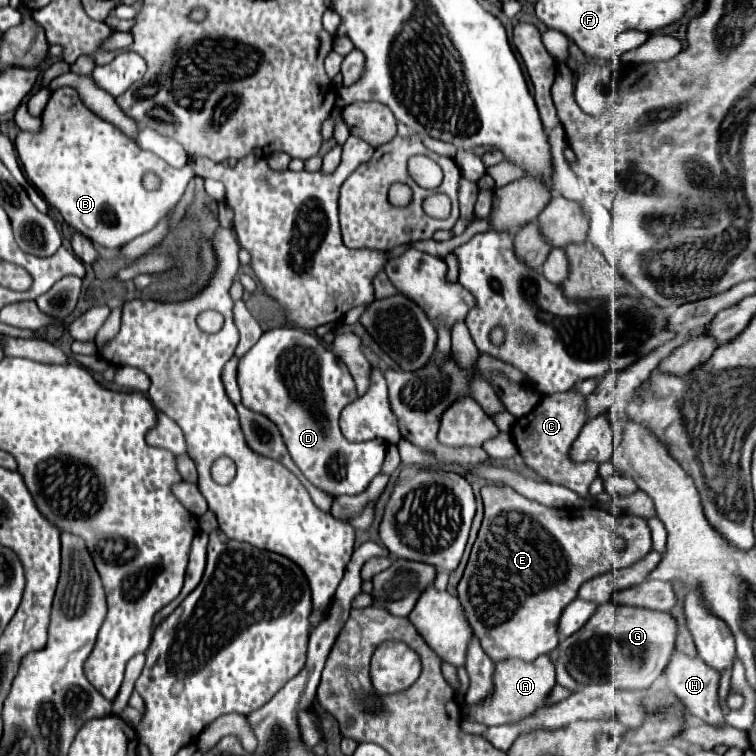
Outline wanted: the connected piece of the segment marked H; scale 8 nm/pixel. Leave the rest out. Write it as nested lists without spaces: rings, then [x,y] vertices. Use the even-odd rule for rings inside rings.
[[[674,651],[668,667],[664,669],[664,677],[666,677],[668,689],[694,717],[698,717],[710,725],[722,725],[724,723],[724,715],[720,709],[720,701],[718,701],[720,673],[716,673],[716,669],[708,669],[708,665],[704,665],[704,661],[700,661],[700,657],[690,659],[690,657]]]

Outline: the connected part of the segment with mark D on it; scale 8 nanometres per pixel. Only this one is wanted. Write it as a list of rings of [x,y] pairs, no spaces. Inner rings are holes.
[[[298,327],[266,331],[240,359],[238,385],[242,391],[242,405],[266,415],[280,429],[292,461],[318,489],[332,497],[358,495],[380,473],[386,441],[372,439],[350,443],[344,439],[338,419],[340,411],[358,399],[356,383],[344,361],[326,349],[314,333]]]

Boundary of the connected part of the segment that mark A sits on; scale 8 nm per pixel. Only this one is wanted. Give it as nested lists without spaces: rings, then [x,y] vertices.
[[[550,655],[538,657],[536,661],[508,659],[496,663],[496,677],[492,677],[492,681],[496,681],[496,689],[492,689],[492,697],[488,697],[484,705],[466,705],[466,717],[487,726],[515,723],[542,709],[556,685],[556,671],[552,669]]]

